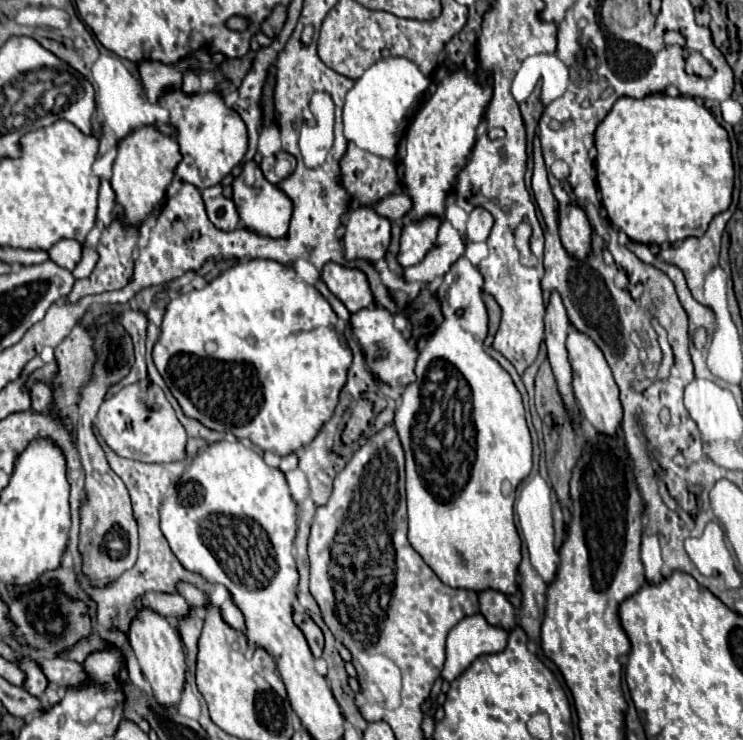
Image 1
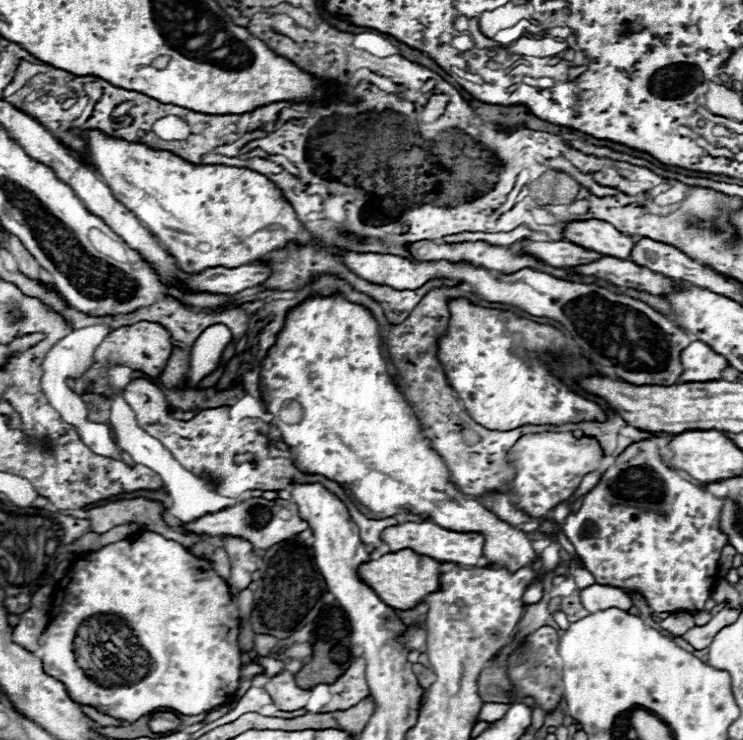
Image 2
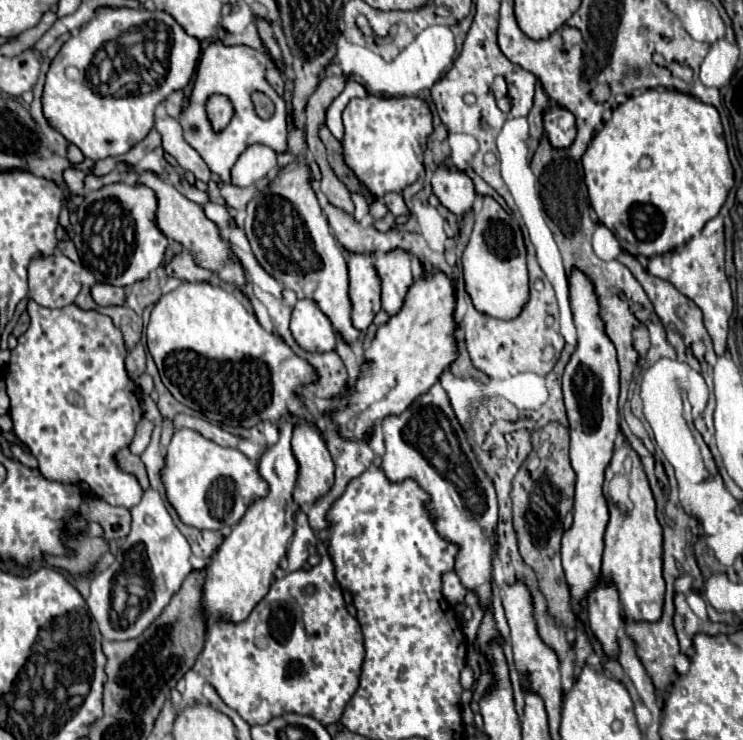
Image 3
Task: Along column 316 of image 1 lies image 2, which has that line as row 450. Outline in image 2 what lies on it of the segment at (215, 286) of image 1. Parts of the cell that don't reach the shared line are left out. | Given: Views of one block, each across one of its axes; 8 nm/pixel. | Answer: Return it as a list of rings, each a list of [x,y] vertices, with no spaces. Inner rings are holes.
[[[342,296],[312,298],[294,308],[286,318],[286,328],[280,332],[276,346],[262,362],[262,400],[274,420],[270,422],[282,432],[284,442],[296,458],[296,466],[308,474],[322,474],[342,484],[348,496],[374,514],[396,516],[402,512],[428,514],[440,528],[454,532],[476,532],[484,536],[484,558],[488,564],[508,568],[512,574],[524,566],[532,566],[536,552],[526,532],[498,520],[490,510],[476,500],[466,498],[448,482],[446,464],[424,440],[422,428],[404,396],[398,392],[380,352],[380,328],[374,316]],[[290,410],[292,418],[286,418]]]

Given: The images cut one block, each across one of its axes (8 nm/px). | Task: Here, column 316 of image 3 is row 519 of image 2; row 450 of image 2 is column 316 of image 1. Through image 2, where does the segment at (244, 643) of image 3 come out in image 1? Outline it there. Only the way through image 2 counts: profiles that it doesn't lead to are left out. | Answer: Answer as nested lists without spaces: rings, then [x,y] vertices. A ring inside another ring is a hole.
[[[294,612],[294,622],[302,630],[302,634],[306,636],[314,658],[320,658],[322,656],[322,648],[324,648],[324,634],[318,628],[318,624],[306,612]]]

